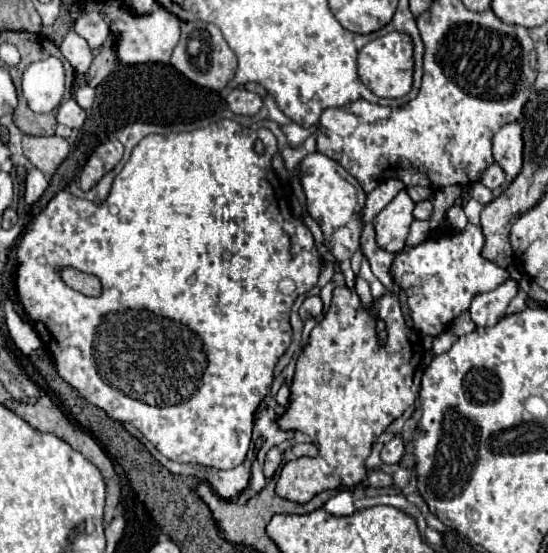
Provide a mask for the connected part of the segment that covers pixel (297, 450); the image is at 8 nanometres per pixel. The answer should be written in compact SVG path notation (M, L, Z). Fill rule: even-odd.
M296 443L296 445L292 445L290 449L286 449L286 453L284 453L284 459L288 461L288 459L296 459L296 457L302 457L302 455L316 455L316 449L312 447L312 443Z

